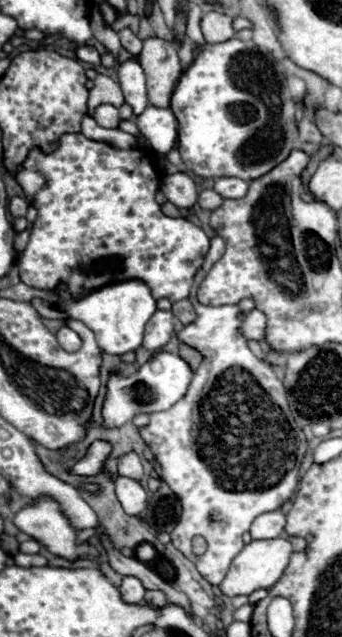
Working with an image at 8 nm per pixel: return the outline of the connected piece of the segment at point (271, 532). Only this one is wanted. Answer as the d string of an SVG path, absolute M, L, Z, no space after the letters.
M277 509L271 513L263 513L259 515L253 523L251 523L251 539L275 539L283 533L285 529L285 515Z

